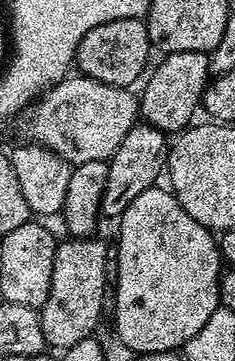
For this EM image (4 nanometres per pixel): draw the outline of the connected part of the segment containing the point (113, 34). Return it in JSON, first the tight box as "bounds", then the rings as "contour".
{"bounds":[74,18,152,89],"contour":[[[123,18],[92,28],[79,42],[74,62],[77,69],[80,68],[81,75],[127,89],[134,86],[133,83],[141,73],[141,76],[145,73],[144,66],[148,62],[150,52],[152,45],[147,21],[141,18]]]}

